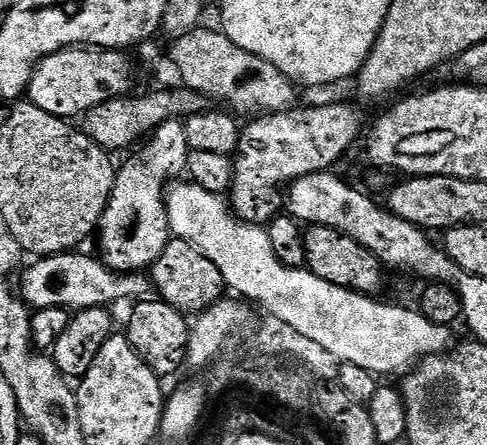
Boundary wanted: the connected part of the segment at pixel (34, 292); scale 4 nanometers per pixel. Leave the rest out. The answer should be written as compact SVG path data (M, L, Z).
M81 250L60 252L58 256L38 259L29 269L24 269L25 278L21 292L30 309L39 308L109 308L120 300L136 301L145 298L151 292L151 280L148 275L136 272L116 272L111 270L96 255L84 256Z

